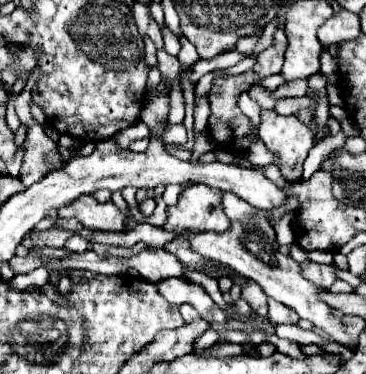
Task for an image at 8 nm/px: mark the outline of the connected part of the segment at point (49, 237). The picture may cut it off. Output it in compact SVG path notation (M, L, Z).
M48 228L44 232L38 232L32 236L34 246L50 246L50 248L62 248L66 244L66 240L70 238L70 234L66 230L60 228Z

